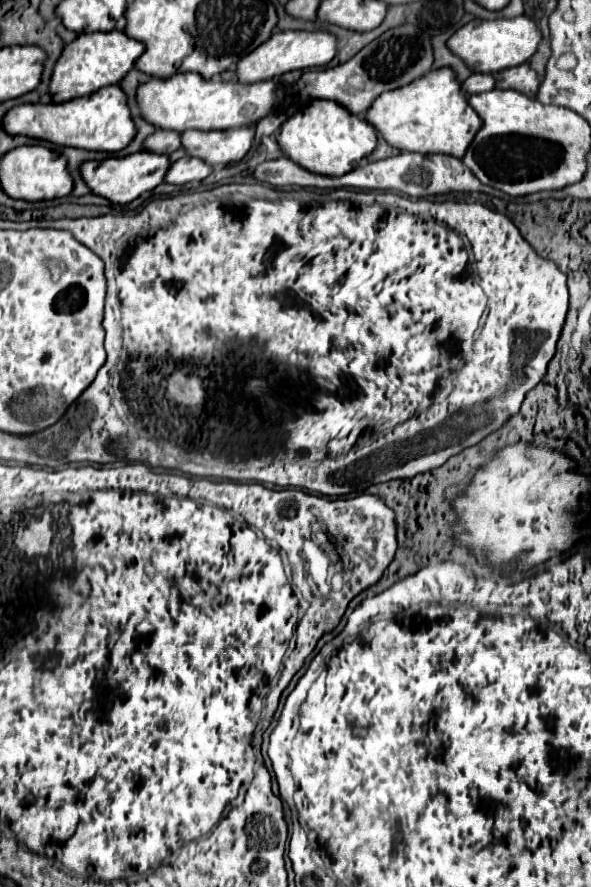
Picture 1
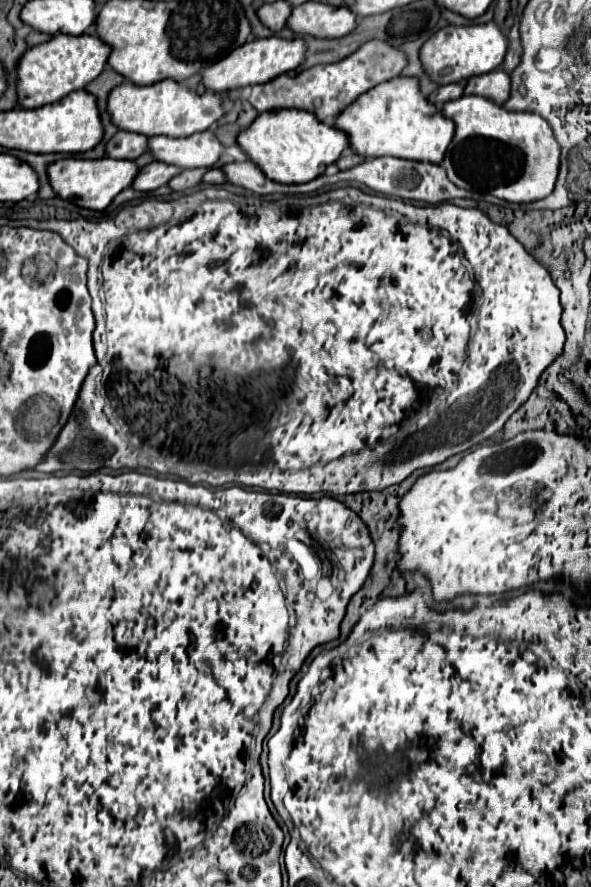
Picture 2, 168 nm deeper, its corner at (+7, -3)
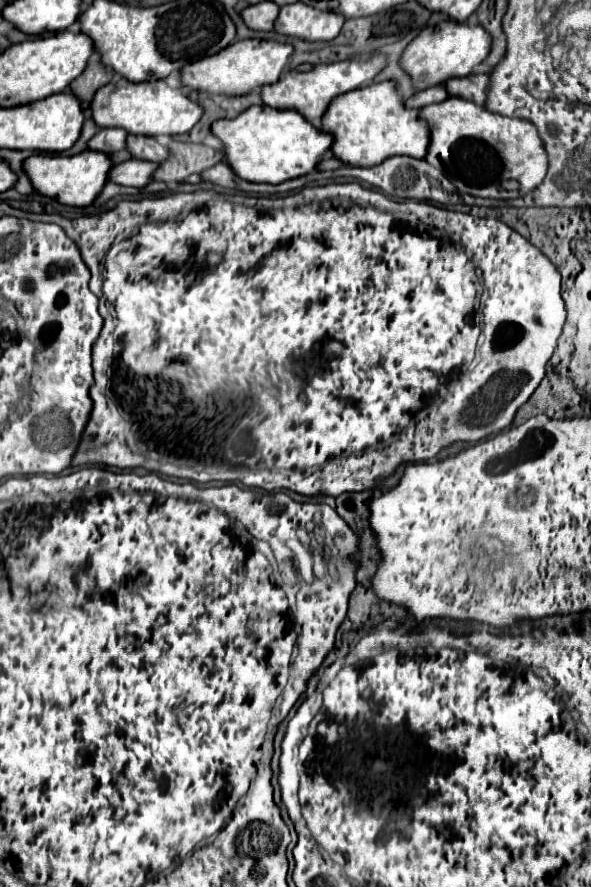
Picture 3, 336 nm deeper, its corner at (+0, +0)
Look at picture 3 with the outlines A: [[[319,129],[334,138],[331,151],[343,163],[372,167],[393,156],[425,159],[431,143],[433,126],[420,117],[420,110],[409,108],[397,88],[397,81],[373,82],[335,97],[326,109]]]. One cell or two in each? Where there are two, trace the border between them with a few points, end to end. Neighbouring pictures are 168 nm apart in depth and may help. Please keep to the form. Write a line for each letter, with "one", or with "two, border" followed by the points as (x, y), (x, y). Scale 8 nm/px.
A: one

